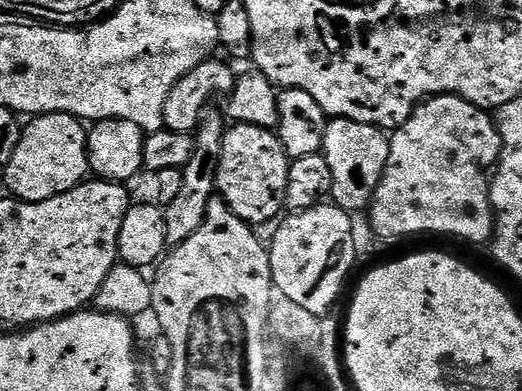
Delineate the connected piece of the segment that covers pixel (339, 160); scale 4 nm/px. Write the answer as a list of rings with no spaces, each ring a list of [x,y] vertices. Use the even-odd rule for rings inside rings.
[[[348,118],[330,119],[325,128],[321,151],[325,160],[329,160],[329,172],[333,175],[330,201],[352,216],[358,215],[358,210],[366,211],[389,166],[390,147],[390,137],[377,126]]]

